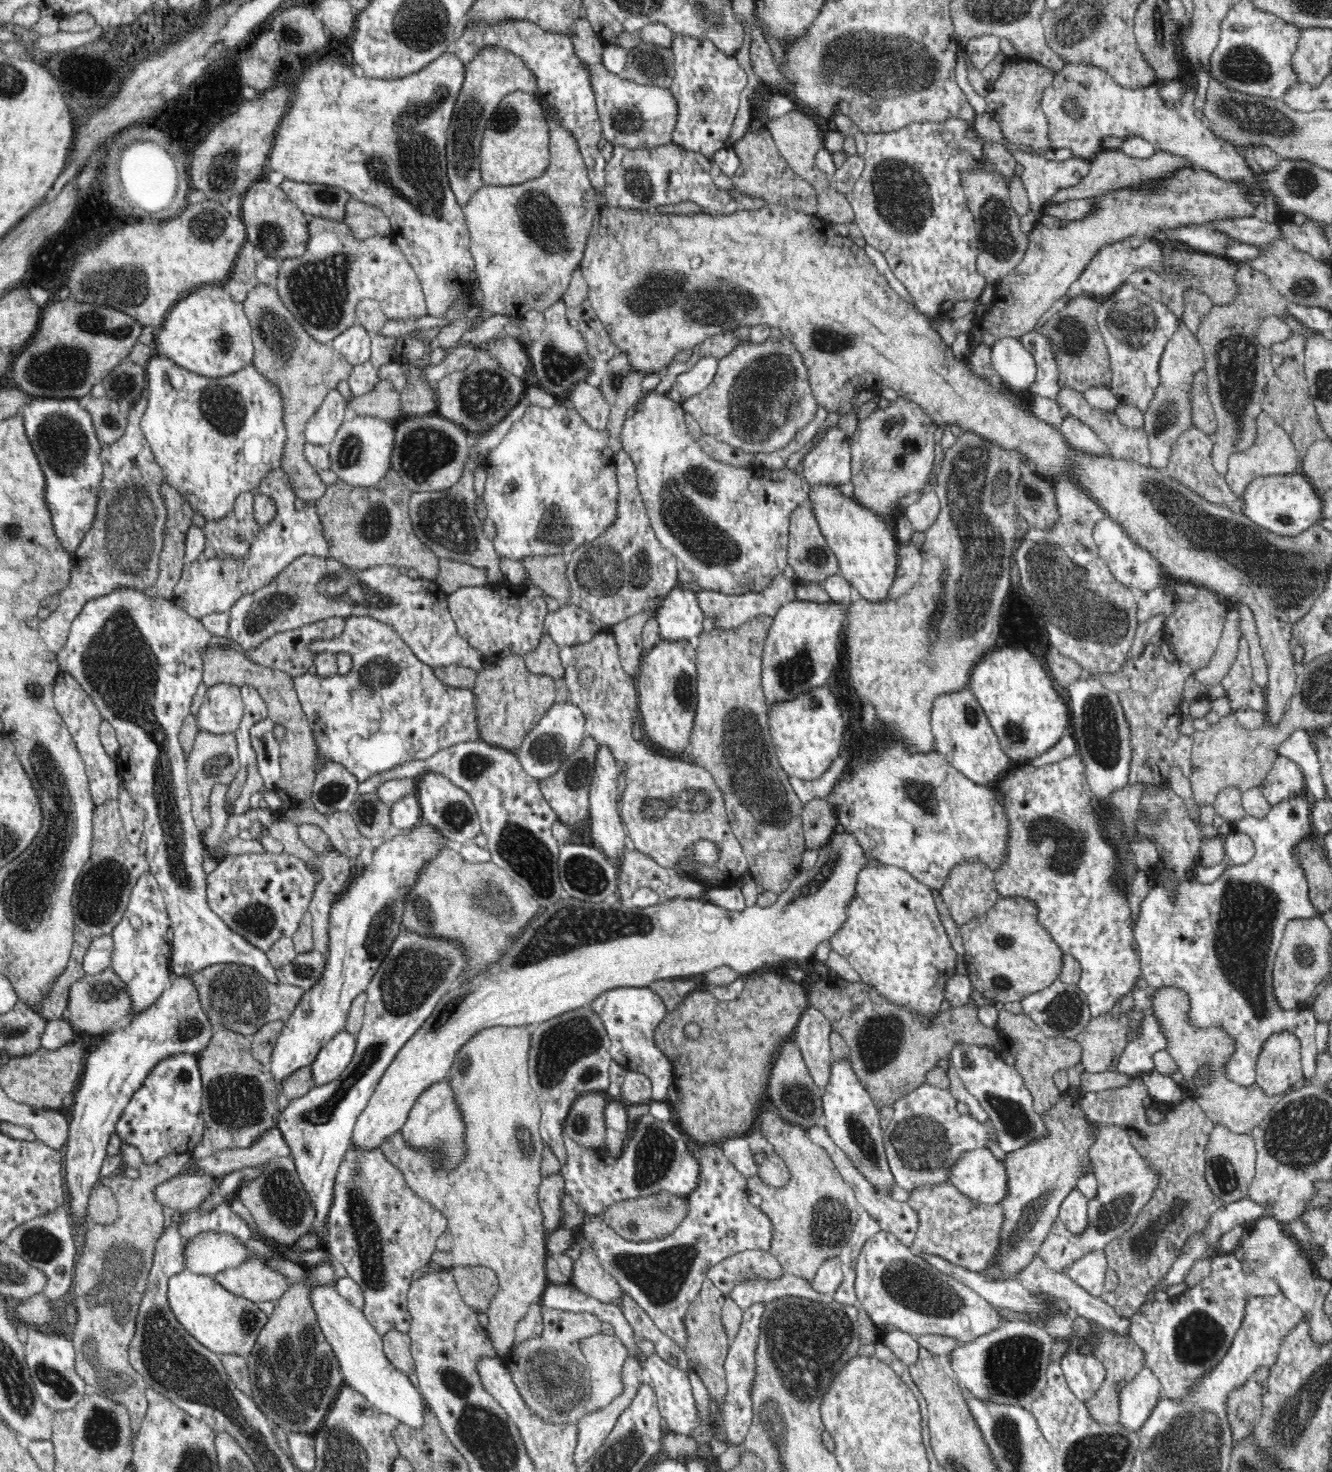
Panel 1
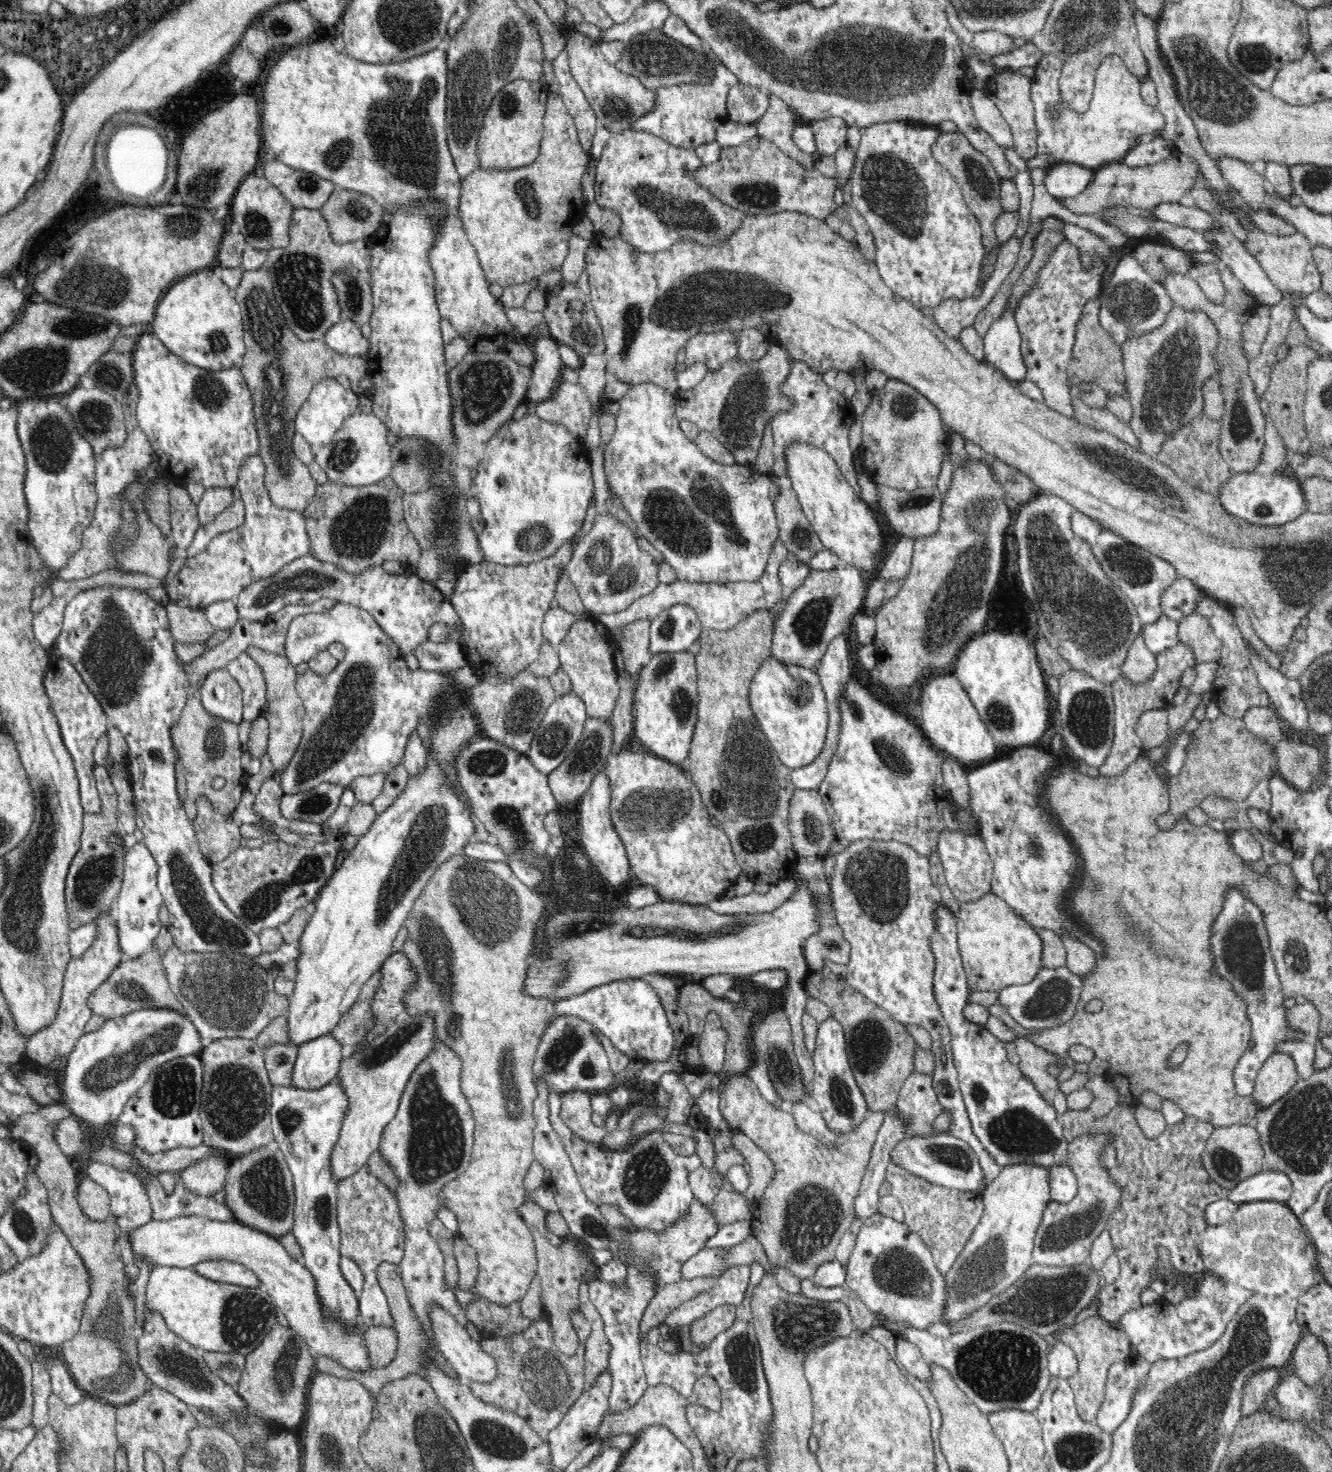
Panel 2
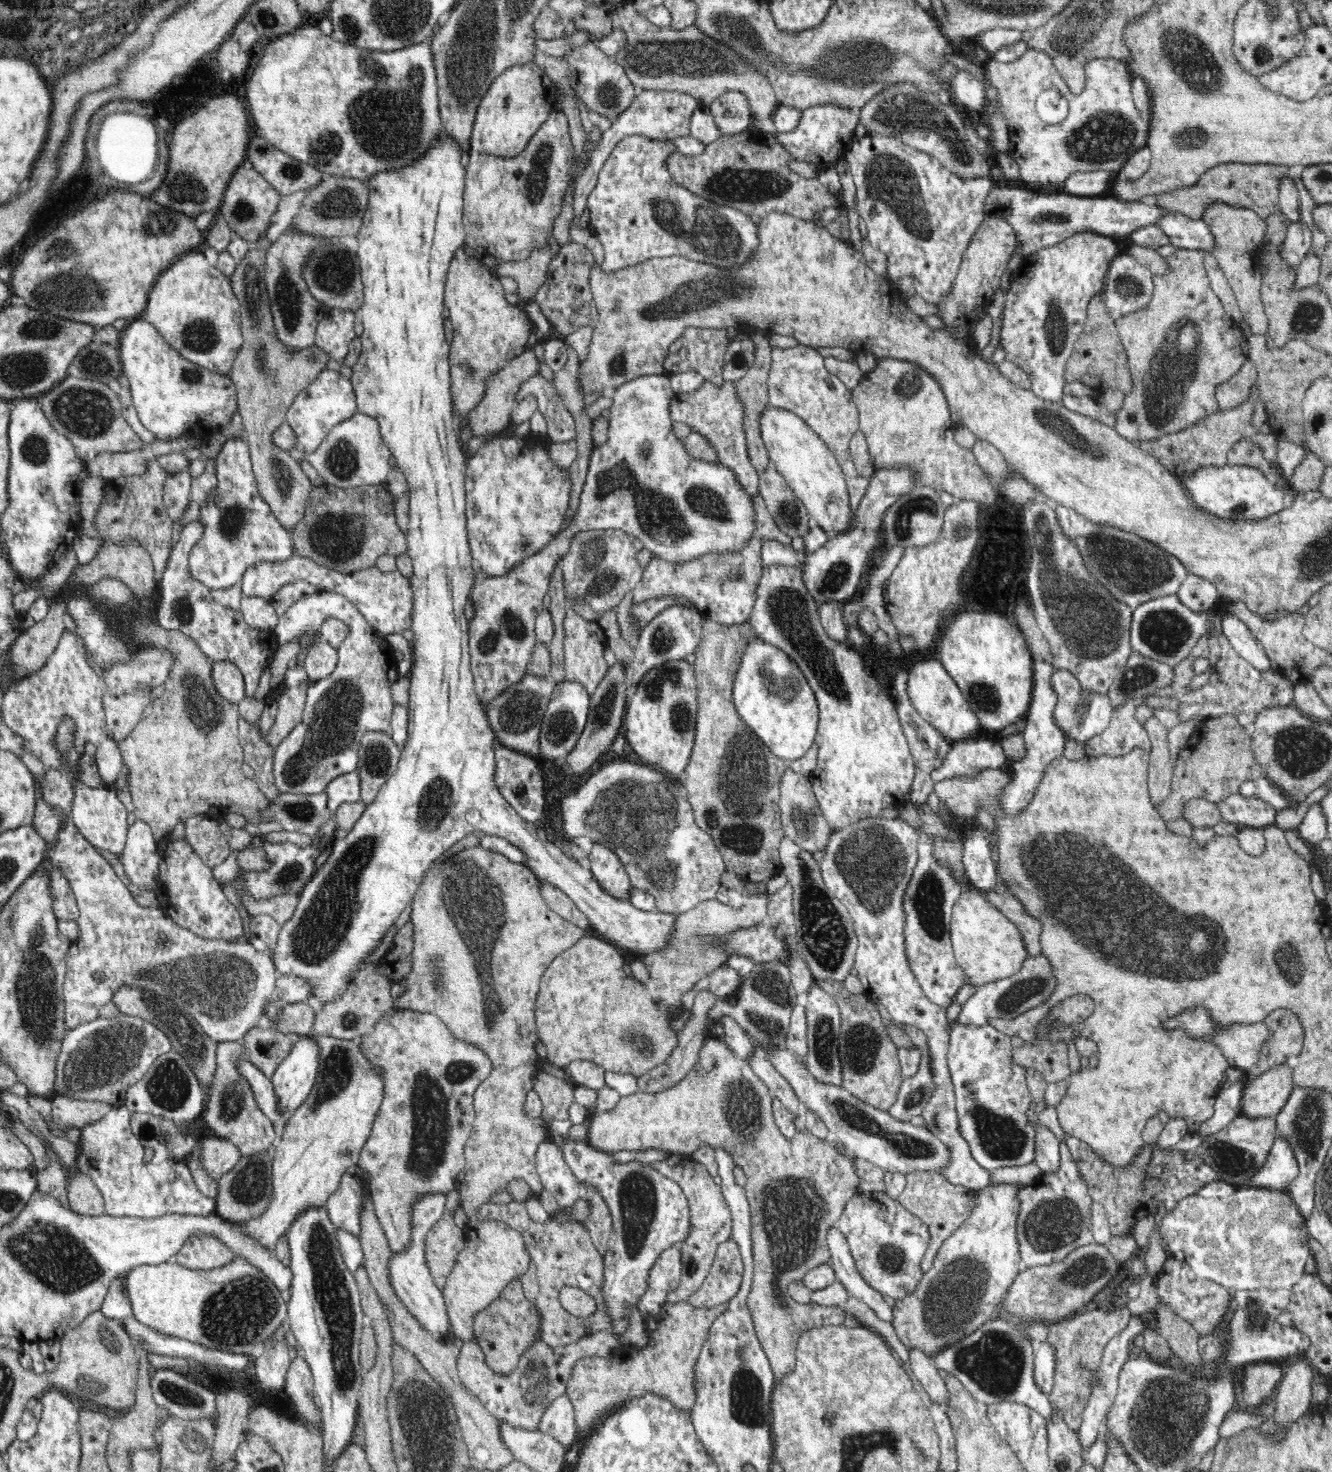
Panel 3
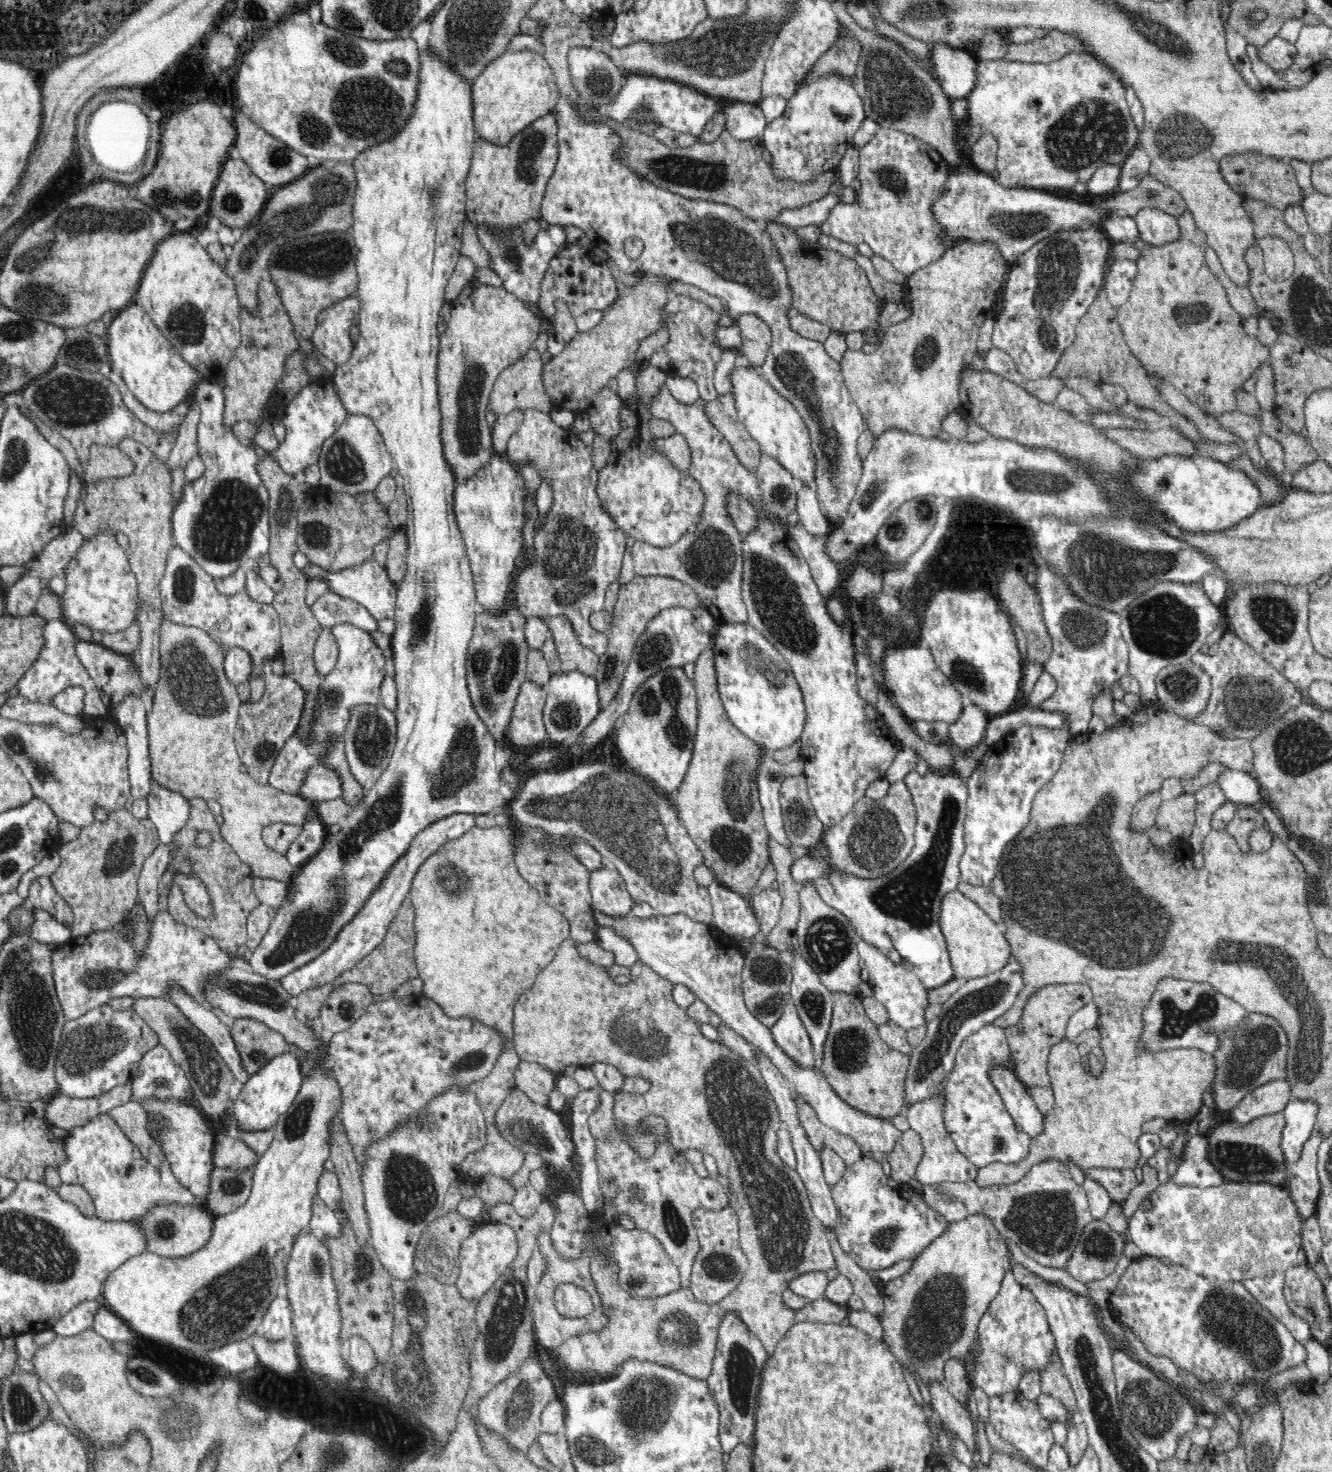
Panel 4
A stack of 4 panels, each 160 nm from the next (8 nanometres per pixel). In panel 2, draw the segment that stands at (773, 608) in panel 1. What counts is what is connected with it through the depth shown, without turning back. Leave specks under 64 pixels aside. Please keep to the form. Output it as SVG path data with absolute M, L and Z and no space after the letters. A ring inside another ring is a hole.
M778 538L772 544L764 574L756 582L728 582L728 584L722 584L721 582L688 582L682 579L677 579L671 585L658 582L656 588L650 594L636 598L628 608L616 612L616 614L592 613L590 616L593 620L600 621L614 635L618 634L618 628L624 628L626 624L632 624L636 620L652 622L658 616L659 611L668 610L675 604L684 603L694 609L703 628L726 631L740 622L745 622L754 611L768 611L776 602L782 600L782 585L780 585L780 578L778 577L778 568L784 562L786 556L788 556L787 548Z

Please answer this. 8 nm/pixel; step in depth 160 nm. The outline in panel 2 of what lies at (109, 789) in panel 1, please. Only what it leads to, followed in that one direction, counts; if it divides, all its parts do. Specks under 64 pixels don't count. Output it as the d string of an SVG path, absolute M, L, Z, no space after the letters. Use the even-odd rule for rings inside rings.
M53 658L52 666L46 670L42 685L46 689L46 695L58 725L60 725L63 742L68 752L75 761L77 778L80 785L80 799L86 814L100 814L102 812L102 800L99 796L97 781L95 778L94 750L104 733L107 732L107 716L98 702L98 699L89 691L86 683L81 679L78 671L63 658Z

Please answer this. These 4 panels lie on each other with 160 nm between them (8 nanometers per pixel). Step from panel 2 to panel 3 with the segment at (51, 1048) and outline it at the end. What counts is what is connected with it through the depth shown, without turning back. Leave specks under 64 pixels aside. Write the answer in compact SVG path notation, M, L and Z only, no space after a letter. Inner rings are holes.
M46 768L47 783L42 786L47 804L61 812L62 828L54 850L49 851L49 860L54 868L63 870L72 885L79 907L79 939L66 951L66 974L63 984L65 1025L74 1030L80 1024L88 1024L99 1018L99 1010L112 1000L113 994L123 985L144 987L154 994L170 999L197 1021L204 1032L218 1043L242 1042L250 1028L263 1026L268 1000L276 996L275 982L278 977L272 959L272 949L258 951L248 942L229 942L196 936L172 920L165 907L140 907L116 876L109 862L77 831L72 824L74 789L70 771Z

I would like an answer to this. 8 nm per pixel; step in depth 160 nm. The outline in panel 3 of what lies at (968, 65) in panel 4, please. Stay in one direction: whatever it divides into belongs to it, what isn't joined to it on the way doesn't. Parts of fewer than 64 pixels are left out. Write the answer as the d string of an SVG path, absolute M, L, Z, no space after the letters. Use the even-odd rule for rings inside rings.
M955 68L954 76L950 80L952 100L956 100L960 106L967 108L967 111L974 116L979 116L984 112L986 106L986 94L988 89L975 77L966 71Z

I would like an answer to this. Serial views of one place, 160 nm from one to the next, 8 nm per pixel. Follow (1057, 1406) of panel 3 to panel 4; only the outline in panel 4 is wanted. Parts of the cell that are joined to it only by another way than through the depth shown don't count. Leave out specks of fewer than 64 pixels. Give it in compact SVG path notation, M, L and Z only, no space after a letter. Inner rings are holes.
M1057 1362L1050 1367L1046 1367L1044 1372L1041 1373L1040 1382L1042 1392L1060 1400L1075 1421L1079 1417L1079 1410L1070 1381L1064 1374L1063 1365Z

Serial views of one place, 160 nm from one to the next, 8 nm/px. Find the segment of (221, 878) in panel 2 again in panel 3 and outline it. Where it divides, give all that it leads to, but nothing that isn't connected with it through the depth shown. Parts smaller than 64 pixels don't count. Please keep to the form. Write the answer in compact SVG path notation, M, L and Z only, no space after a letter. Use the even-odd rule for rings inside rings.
M333 815L321 828L319 845L311 844L309 847L300 848L288 841L285 843L264 843L263 850L269 858L270 868L266 872L243 872L243 870L240 870L240 878L236 882L228 882L229 886L225 889L227 889L227 892L230 890L231 894L236 894L243 905L249 900L249 896L253 896L255 900L266 900L266 898L272 898L272 896L278 896L278 894L300 894L302 888L317 872L316 858L324 852L324 848L330 846L332 840L335 840L334 834L336 834L337 828L339 826L336 825L336 817Z

